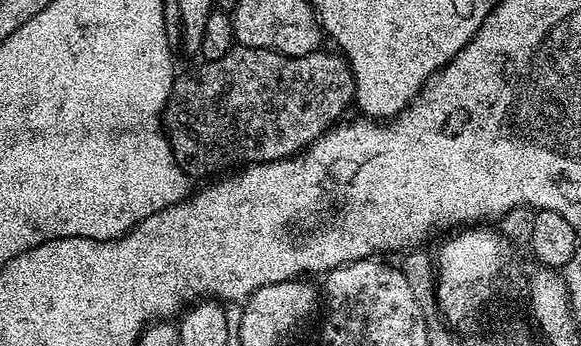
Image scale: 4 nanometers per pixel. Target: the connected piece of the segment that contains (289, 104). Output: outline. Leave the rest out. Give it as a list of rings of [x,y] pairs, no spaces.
[[[234,45],[226,57],[201,62],[201,67],[194,68],[189,75],[177,74],[162,116],[162,126],[174,153],[174,161],[178,161],[181,169],[193,180],[199,181],[219,176],[243,163],[269,163],[299,155],[333,126],[343,116],[340,114],[348,106],[353,106],[356,98],[352,66],[343,54],[335,54],[321,49],[289,59],[270,49]]]

